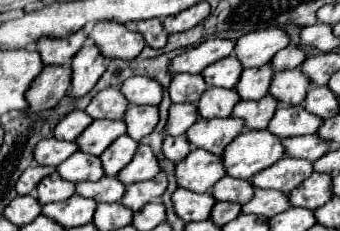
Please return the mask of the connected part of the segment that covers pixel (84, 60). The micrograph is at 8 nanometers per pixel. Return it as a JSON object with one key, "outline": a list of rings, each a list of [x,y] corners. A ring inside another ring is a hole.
{"outline":[[[85,45],[71,61],[69,95],[73,99],[81,99],[83,95],[87,95],[103,75],[105,67],[107,67],[107,61],[101,57],[99,49],[95,45]]]}

